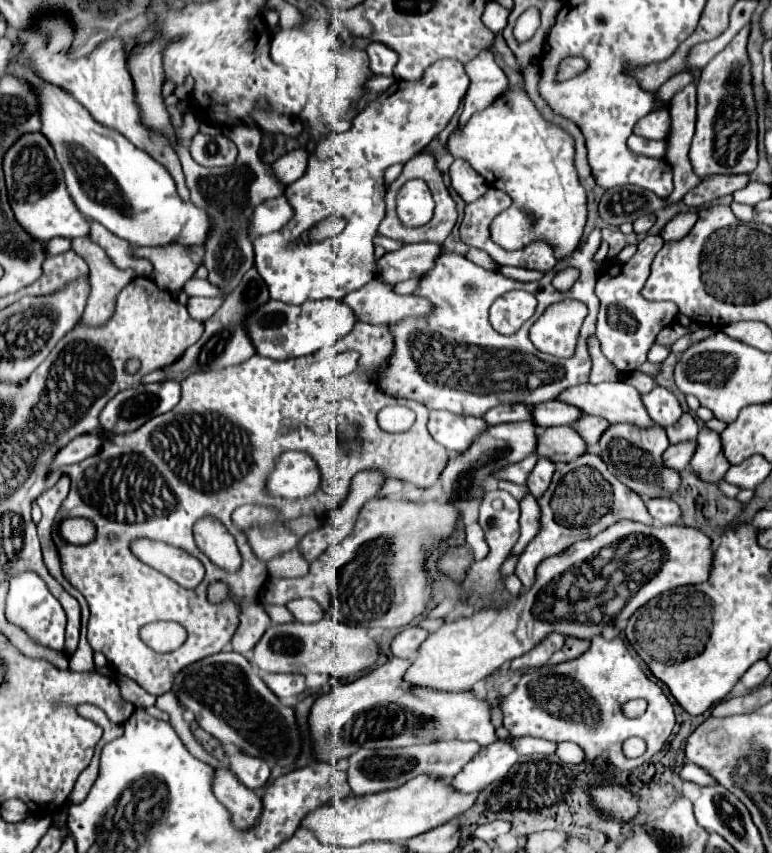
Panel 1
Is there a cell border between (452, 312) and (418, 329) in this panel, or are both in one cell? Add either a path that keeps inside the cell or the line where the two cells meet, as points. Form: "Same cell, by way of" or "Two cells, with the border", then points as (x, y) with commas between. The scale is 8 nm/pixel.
Same cell, by way of (435, 325)

